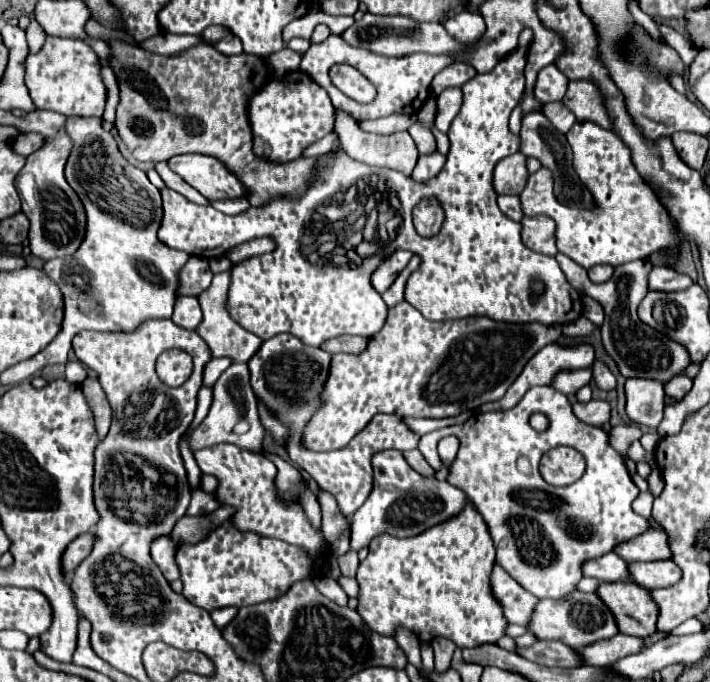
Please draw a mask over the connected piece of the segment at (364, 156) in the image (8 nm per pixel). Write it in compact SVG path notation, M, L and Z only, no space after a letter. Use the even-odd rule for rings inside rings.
M338 109L338 113L336 113L336 131L340 135L340 147L354 161L360 161L360 163L372 165L372 167L386 167L386 169L402 171L404 175L410 175L416 165L416 145L414 145L414 139L408 135L408 131L400 131L400 133L392 133L392 135L364 133L352 121L350 113L346 113L342 109Z

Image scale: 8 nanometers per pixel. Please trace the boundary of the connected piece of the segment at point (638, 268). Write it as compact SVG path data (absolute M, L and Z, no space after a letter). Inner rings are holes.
M648 259L620 265L616 267L614 277L606 281L606 285L594 285L586 281L586 295L594 295L594 299L604 307L602 343L610 357L616 361L620 373L626 379L642 377L668 383L672 377L676 377L676 373L682 373L682 369L686 369L690 361L686 361L686 351L680 345L670 345L670 339L666 339L666 335L654 331L652 327L646 327L636 315L640 299L644 299L644 295L648 293L650 269L652 265Z

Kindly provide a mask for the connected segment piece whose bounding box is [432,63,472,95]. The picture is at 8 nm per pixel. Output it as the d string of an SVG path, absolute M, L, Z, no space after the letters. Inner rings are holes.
M464 63L458 65L450 65L444 71L438 73L438 77L434 77L432 81L432 91L436 95L440 95L444 89L448 87L460 87L464 85L468 79L472 79L472 67L464 67Z

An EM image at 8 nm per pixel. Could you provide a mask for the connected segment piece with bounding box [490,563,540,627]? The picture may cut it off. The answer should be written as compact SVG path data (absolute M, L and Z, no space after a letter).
M494 565L492 571L492 589L494 595L502 601L506 617L510 623L528 627L530 625L530 617L534 613L534 605L540 601L538 597L534 597L532 593L528 593L526 589L522 589L522 585L518 585L504 569L502 565Z

